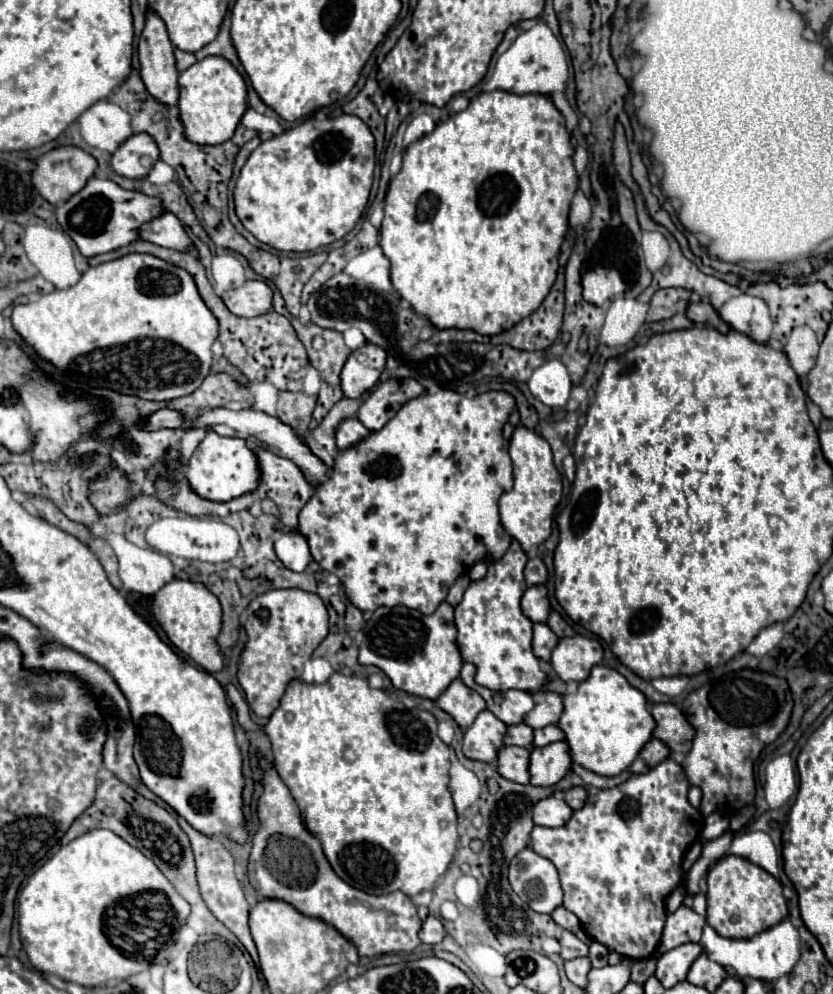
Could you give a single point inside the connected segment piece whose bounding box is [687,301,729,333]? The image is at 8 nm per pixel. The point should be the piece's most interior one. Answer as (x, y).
(699, 312)

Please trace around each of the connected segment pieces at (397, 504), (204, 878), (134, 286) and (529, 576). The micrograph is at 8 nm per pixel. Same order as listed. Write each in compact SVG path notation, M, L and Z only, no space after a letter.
M437 391L433 395L421 395L413 401L407 401L399 413L379 431L369 433L363 441L357 445L343 449L335 457L335 465L325 479L323 485L319 485L317 493L307 501L307 505L299 513L299 527L297 531L307 539L309 549L313 559L321 565L323 571L329 571L339 577L347 599L361 611L375 611L381 605L395 607L395 605L405 605L409 609L415 609L423 615L431 615L439 603L445 601L451 585L465 575L477 561L493 563L501 559L501 553L509 549L511 545L511 535L503 529L501 517L499 517L499 497L505 489L513 487L513 465L509 461L509 443L503 439L503 425L513 411L515 401L509 393L505 391L489 391L477 397L465 397L455 391Z
M183 817L177 819L179 825L183 827L183 831L189 835L191 839L191 847L195 853L195 863L197 863L197 881L199 881L199 889L201 889L201 897L207 903L209 911L245 945L245 949L249 951L249 955L253 959L257 959L257 951L255 951L255 943L251 939L249 927L247 927L247 915L249 915L249 903L243 895L243 889L235 877L235 869L233 869L233 857L229 855L229 851L223 847L223 843L215 837L207 837L199 831L195 831Z
M129 253L129 255L123 255L119 259L113 259L113 261L95 265L95 267L89 267L83 273L83 277L79 279L77 285L73 285L69 289L51 291L47 295L41 295L33 303L17 305L13 309L11 323L13 323L13 329L25 339L25 343L37 353L37 357L47 361L47 363L51 363L53 367L57 367L61 371L81 373L83 377L89 379L91 387L113 389L113 391L117 391L121 395L135 395L135 397L149 399L149 401L171 401L171 399L177 399L177 397L193 393L203 383L203 379L207 377L207 373L211 369L211 345L213 345L213 341L217 337L217 329L219 329L217 319L213 317L213 313L207 309L207 305L199 297L197 287L193 285L193 277L185 269L175 267L175 265L171 265L171 263L167 263L167 261L159 259L159 257L145 255L145 253Z
M539 557L529 559L523 573L525 573L525 583L527 585L539 585L539 583L547 581L547 569L545 569L545 565Z

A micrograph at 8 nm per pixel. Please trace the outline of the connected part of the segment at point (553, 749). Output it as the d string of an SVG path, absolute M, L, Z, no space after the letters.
M555 741L545 747L537 747L529 753L529 775L531 785L555 785L569 771L571 761L565 753L565 741Z

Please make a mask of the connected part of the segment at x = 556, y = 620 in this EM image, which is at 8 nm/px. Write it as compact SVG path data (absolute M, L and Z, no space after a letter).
M555 611L549 613L547 625L549 625L549 629L551 629L557 637L573 637L573 635L575 635L573 627L571 627L559 613L555 613Z

